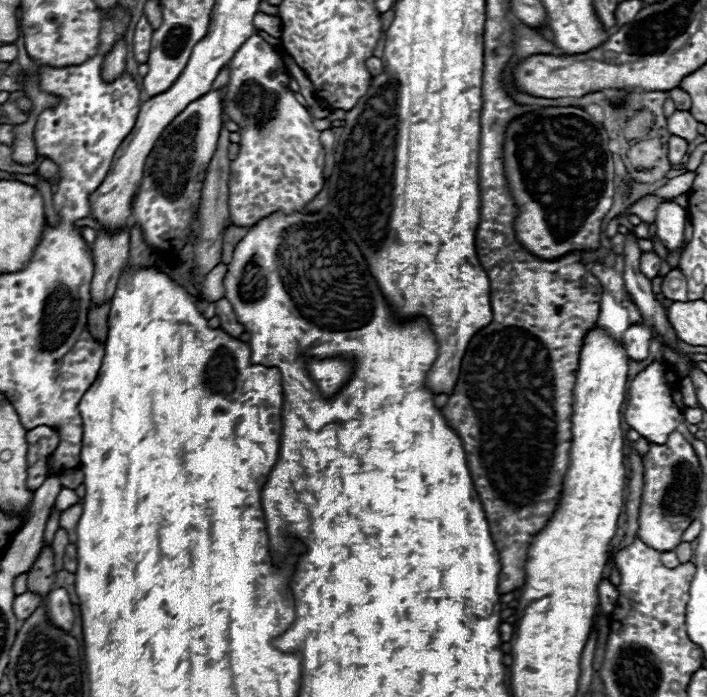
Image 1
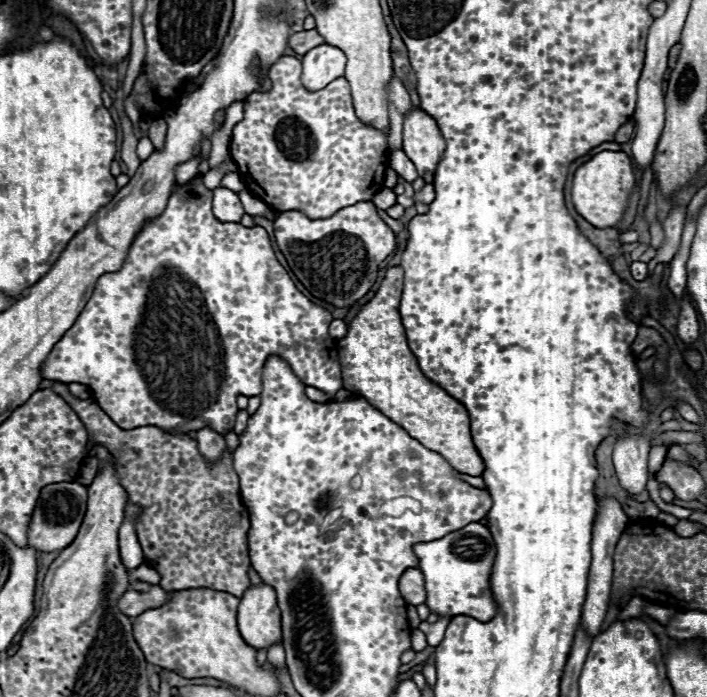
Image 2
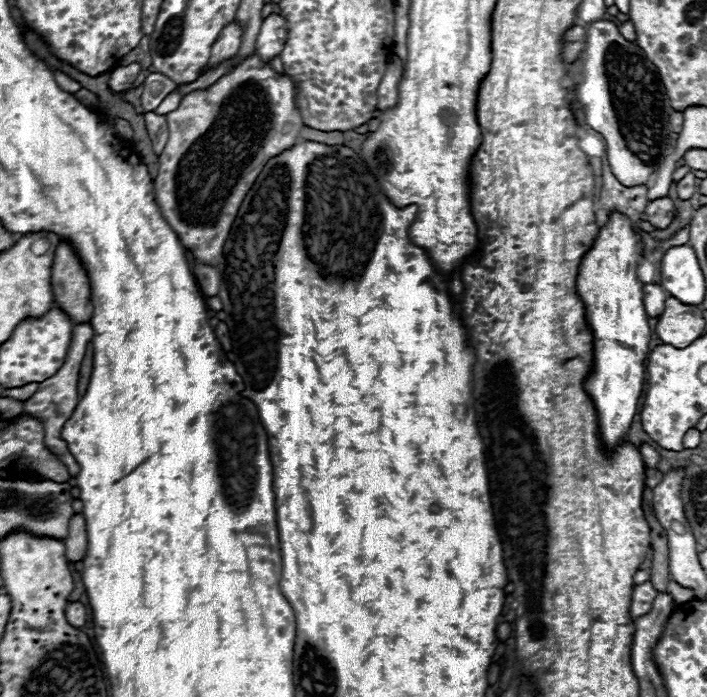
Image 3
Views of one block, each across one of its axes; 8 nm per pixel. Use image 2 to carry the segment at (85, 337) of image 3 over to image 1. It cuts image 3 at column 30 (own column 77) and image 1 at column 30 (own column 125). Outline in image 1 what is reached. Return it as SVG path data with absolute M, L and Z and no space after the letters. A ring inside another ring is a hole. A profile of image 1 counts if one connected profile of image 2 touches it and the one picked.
M36 426L26 432L28 442L28 488L36 490L46 480L46 458L58 446L58 432L50 426Z

